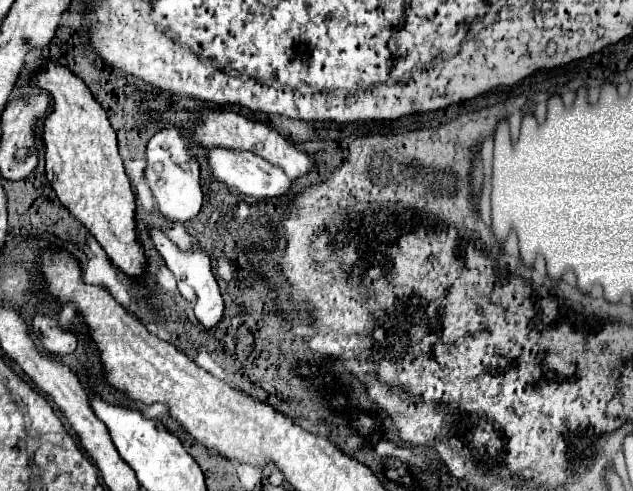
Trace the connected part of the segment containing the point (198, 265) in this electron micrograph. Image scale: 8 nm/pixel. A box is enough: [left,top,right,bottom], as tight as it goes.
[152,230,224,332]

